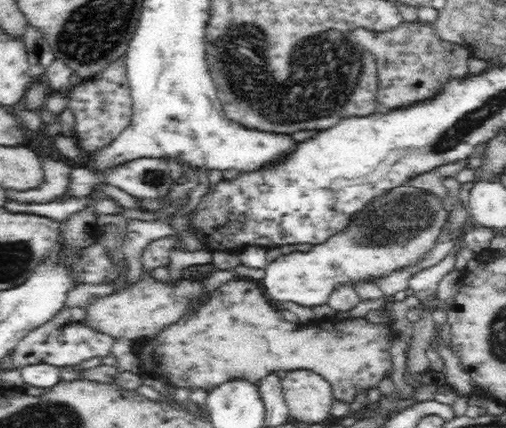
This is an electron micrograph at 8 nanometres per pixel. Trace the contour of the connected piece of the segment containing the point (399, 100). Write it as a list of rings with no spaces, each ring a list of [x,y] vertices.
[[[403,20],[394,29],[385,32],[374,32],[364,29],[358,33],[358,43],[374,55],[377,61],[377,85],[375,100],[389,109],[407,106],[412,102],[434,97],[442,84],[452,76],[462,76],[467,72],[467,61],[471,56],[468,48],[460,44],[444,41],[436,32],[434,22]]]

